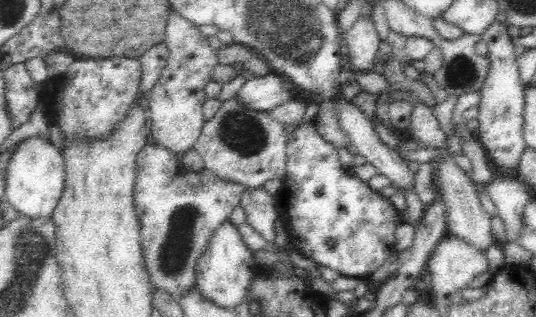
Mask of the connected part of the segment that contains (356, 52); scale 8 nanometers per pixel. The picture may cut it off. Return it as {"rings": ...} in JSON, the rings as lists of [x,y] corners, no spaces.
{"rings":[[[358,19],[346,32],[349,59],[358,73],[367,76],[375,73],[378,66],[378,52],[381,39],[374,28],[373,22],[367,19]]]}

